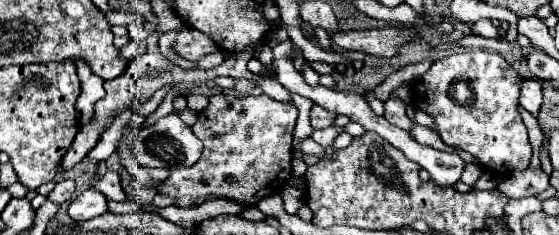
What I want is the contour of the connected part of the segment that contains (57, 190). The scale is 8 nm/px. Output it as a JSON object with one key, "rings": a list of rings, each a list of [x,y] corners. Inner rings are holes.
{"rings":[[[61,180],[61,182],[55,184],[53,192],[47,198],[51,202],[55,202],[55,204],[63,204],[63,202],[73,198],[73,190],[75,190],[75,182],[73,180]]]}

